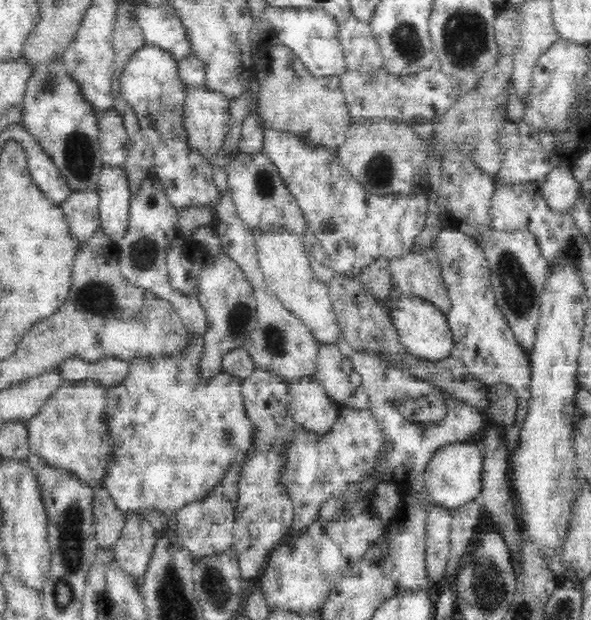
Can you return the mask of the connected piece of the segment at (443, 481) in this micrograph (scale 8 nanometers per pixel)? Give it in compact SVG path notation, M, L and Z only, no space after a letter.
M465 441L449 444L432 455L424 473L427 473L425 477L431 485L434 499L448 507L456 507L469 501L478 501L478 497L482 495L484 489L484 471L487 465L484 454L477 444Z

